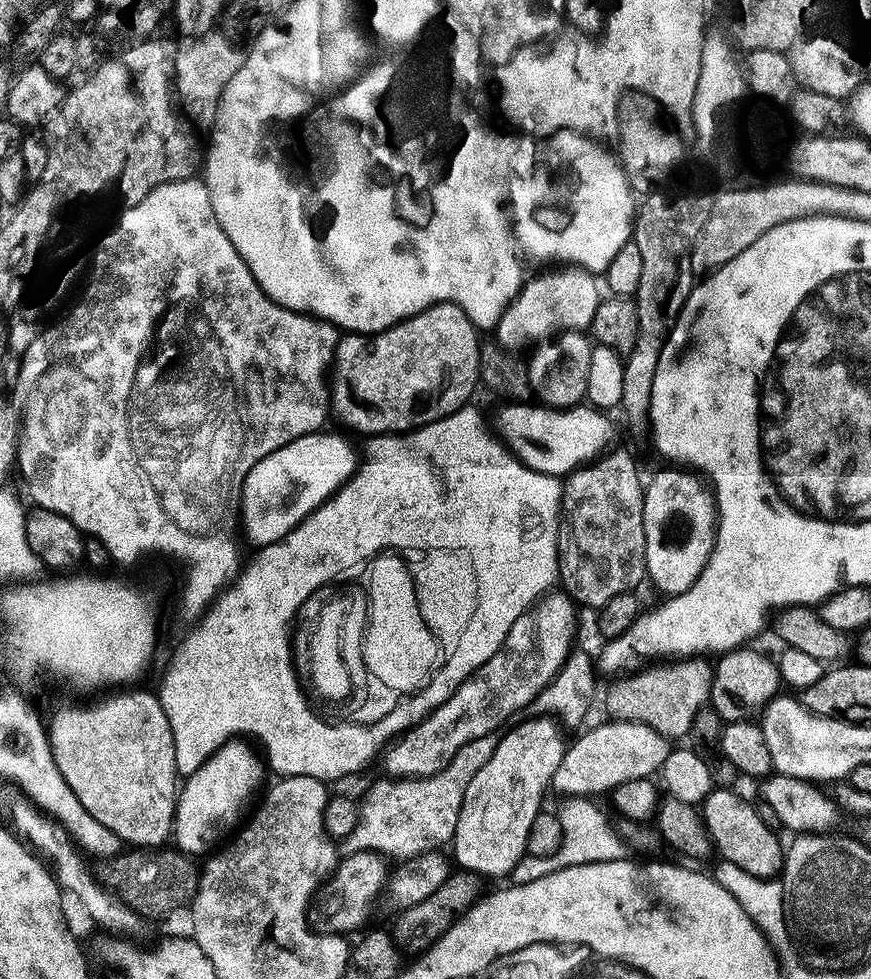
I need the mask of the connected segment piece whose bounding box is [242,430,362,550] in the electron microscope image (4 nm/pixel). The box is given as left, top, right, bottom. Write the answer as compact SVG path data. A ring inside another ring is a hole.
M328 431L298 438L262 458L262 462L250 470L242 493L242 532L248 535L253 549L269 548L282 542L356 475L362 463L358 448L356 452L346 437Z

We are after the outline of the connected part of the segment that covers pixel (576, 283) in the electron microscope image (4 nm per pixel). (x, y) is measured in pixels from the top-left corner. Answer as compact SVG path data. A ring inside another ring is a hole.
M560 266L555 269L557 272L548 272L552 270L544 270L541 276L536 276L527 281L524 289L514 298L514 302L506 310L506 314L502 314L499 324L494 329L495 343L500 344L509 350L524 350L520 348L531 349L539 342L547 341L549 338L555 338L566 332L584 332L591 329L594 322L594 314L598 314L598 306L602 303L602 295L600 296L600 288L602 292L602 284L600 284L593 273L587 272L585 268L575 266Z

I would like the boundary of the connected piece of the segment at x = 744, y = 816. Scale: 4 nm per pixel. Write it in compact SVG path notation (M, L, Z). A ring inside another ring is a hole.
M713 790L702 805L703 825L707 828L712 840L712 847L719 859L726 864L738 866L738 870L746 870L746 874L754 874L754 878L776 880L783 873L785 845L780 845L776 837L777 829L762 820L755 807L749 805L740 796L732 792Z

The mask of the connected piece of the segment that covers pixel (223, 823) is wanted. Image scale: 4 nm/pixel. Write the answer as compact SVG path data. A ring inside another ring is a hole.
M237 738L219 748L193 776L183 781L179 789L174 829L175 847L185 857L204 858L217 846L223 845L241 823L240 815L247 810L252 795L261 791L260 783L264 780L264 772L266 773L265 761L251 743Z

